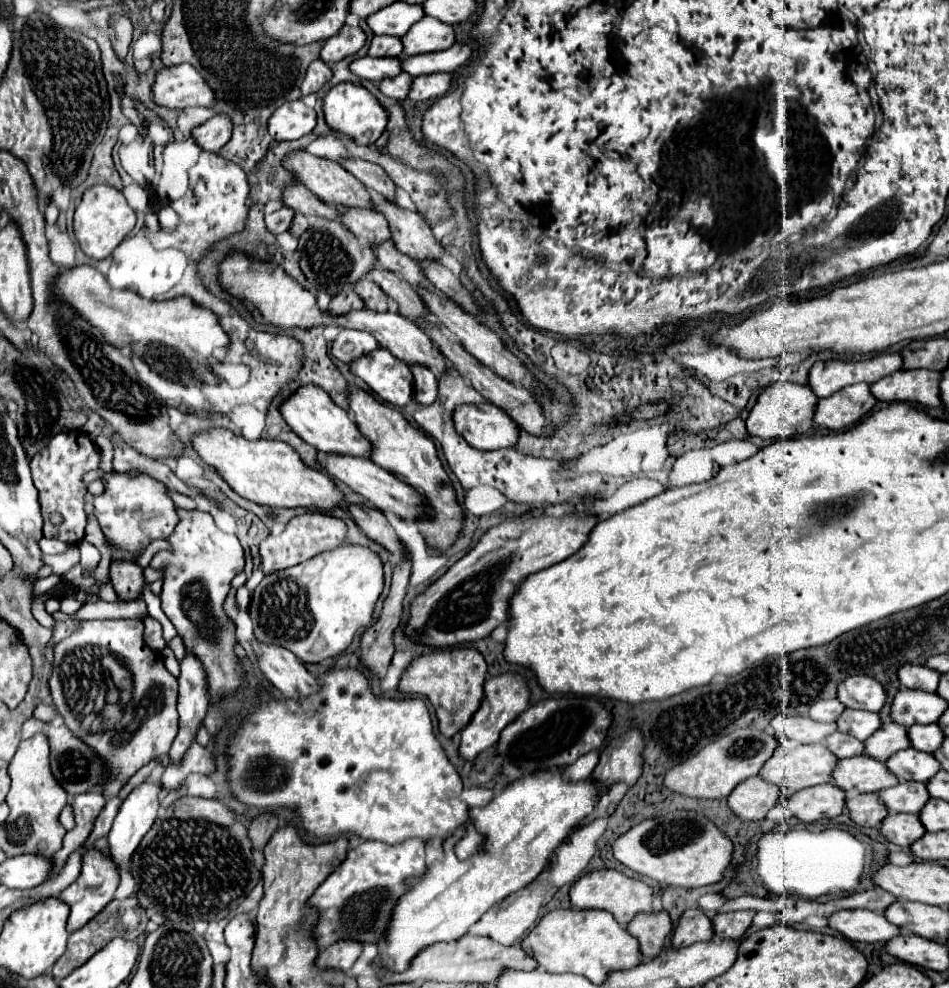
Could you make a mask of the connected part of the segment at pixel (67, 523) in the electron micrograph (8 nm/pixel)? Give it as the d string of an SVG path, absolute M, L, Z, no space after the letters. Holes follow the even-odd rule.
M60 431L50 445L34 455L30 461L33 483L38 489L38 501L40 501L41 513L44 520L44 537L60 537L60 541L74 539L74 543L82 541L84 537L84 527L86 527L86 513L84 513L84 495L86 495L86 485L82 481L84 473L98 469L100 467L100 451L96 445L90 441L80 431ZM50 513L60 513L64 517L60 527L54 527L48 521Z

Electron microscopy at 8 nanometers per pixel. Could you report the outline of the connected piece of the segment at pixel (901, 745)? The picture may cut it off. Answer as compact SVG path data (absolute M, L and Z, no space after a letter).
M888 721L874 735L870 735L870 739L864 741L864 747L866 747L866 755L874 757L876 761L886 761L896 751L910 747L908 729L894 721Z

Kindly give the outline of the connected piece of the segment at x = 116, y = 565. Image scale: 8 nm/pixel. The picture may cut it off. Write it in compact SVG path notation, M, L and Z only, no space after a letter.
M110 561L110 581L118 595L126 601L138 599L138 595L146 587L142 579L142 567L132 561Z

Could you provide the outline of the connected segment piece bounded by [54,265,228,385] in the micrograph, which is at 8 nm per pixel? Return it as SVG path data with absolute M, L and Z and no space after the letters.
M82 265L72 271L62 273L54 283L54 295L74 307L86 321L98 327L106 341L122 349L130 347L138 357L142 357L148 365L156 367L170 379L180 379L184 385L194 383L198 367L198 379L206 383L214 383L212 365L200 367L198 363L210 363L212 351L220 347L228 347L228 335L222 331L218 317L192 303L190 297L176 297L170 301L146 301L134 291L112 289L102 273L96 269Z

